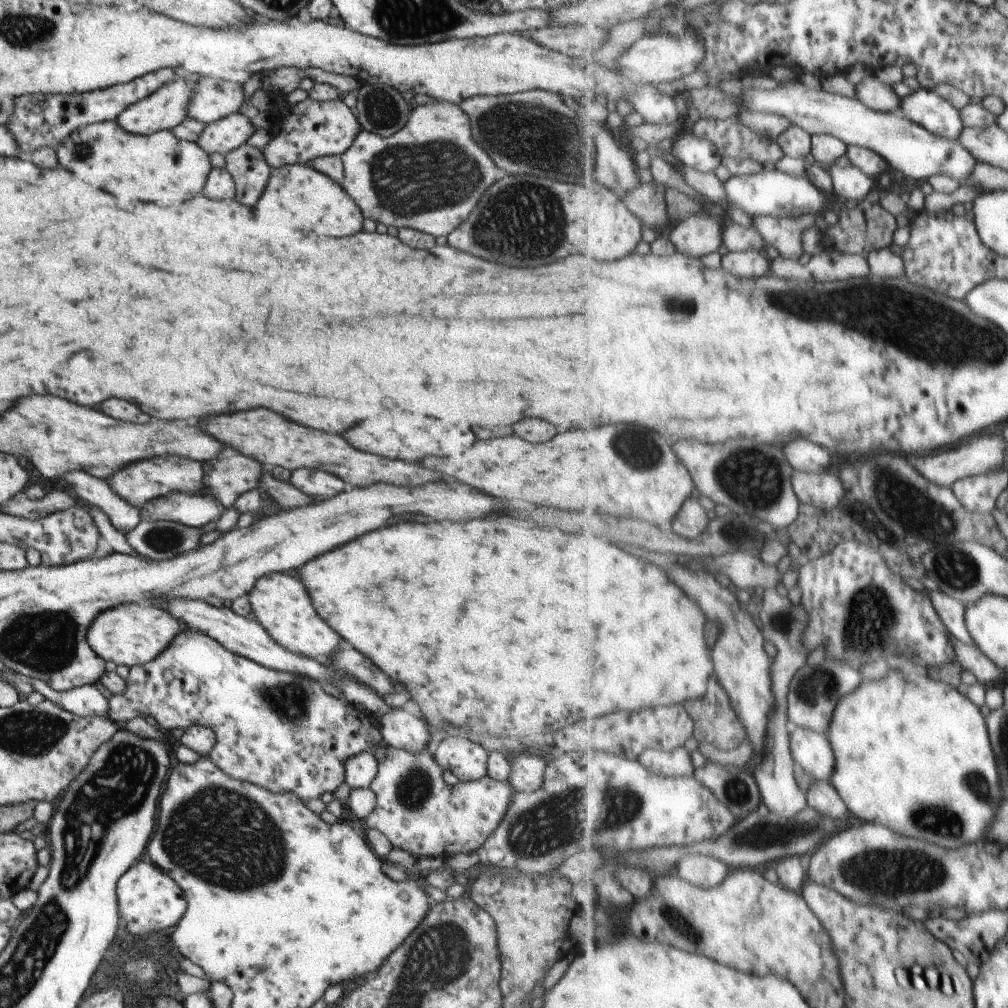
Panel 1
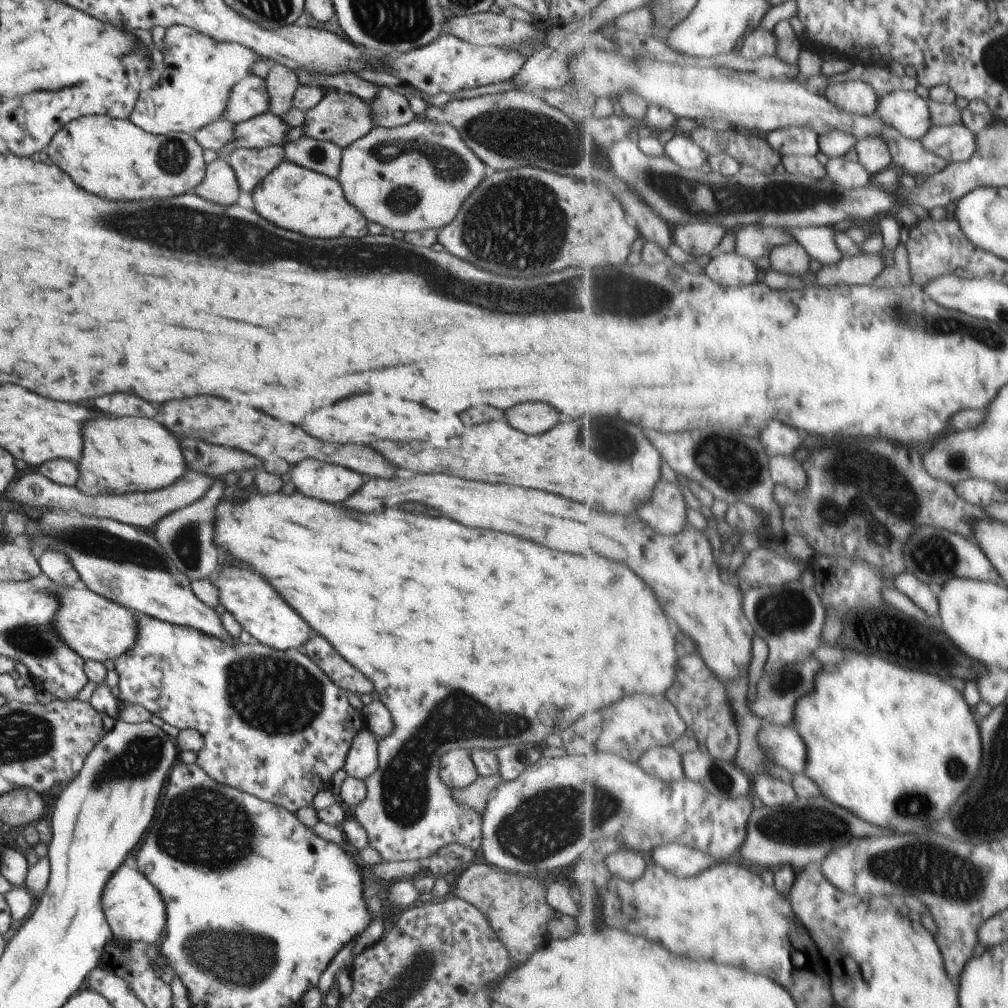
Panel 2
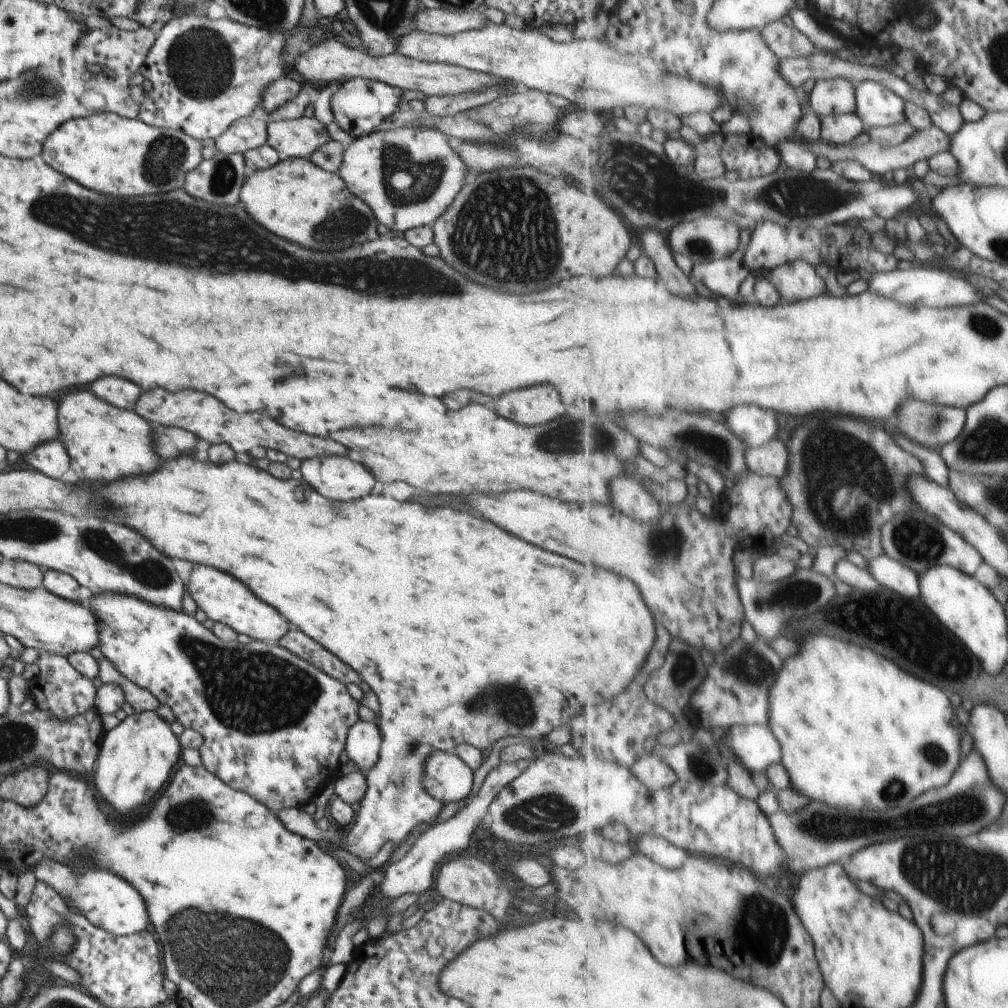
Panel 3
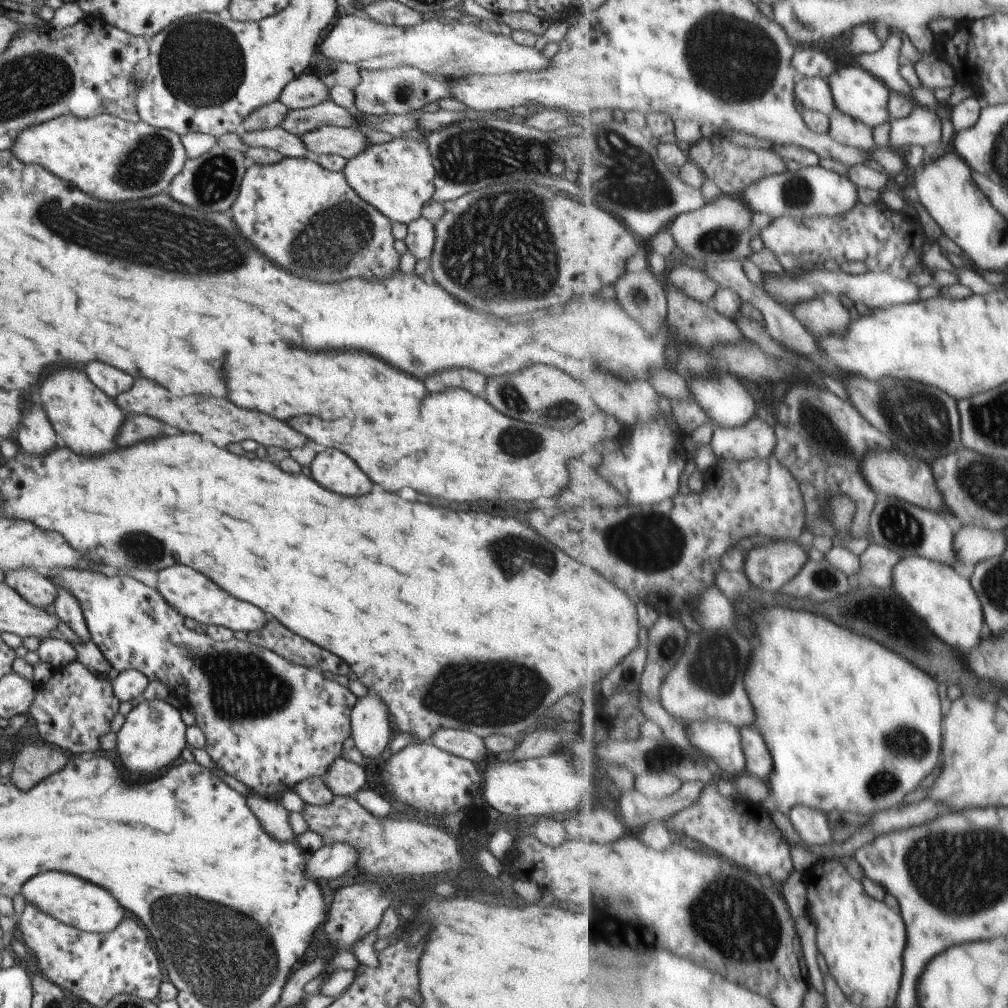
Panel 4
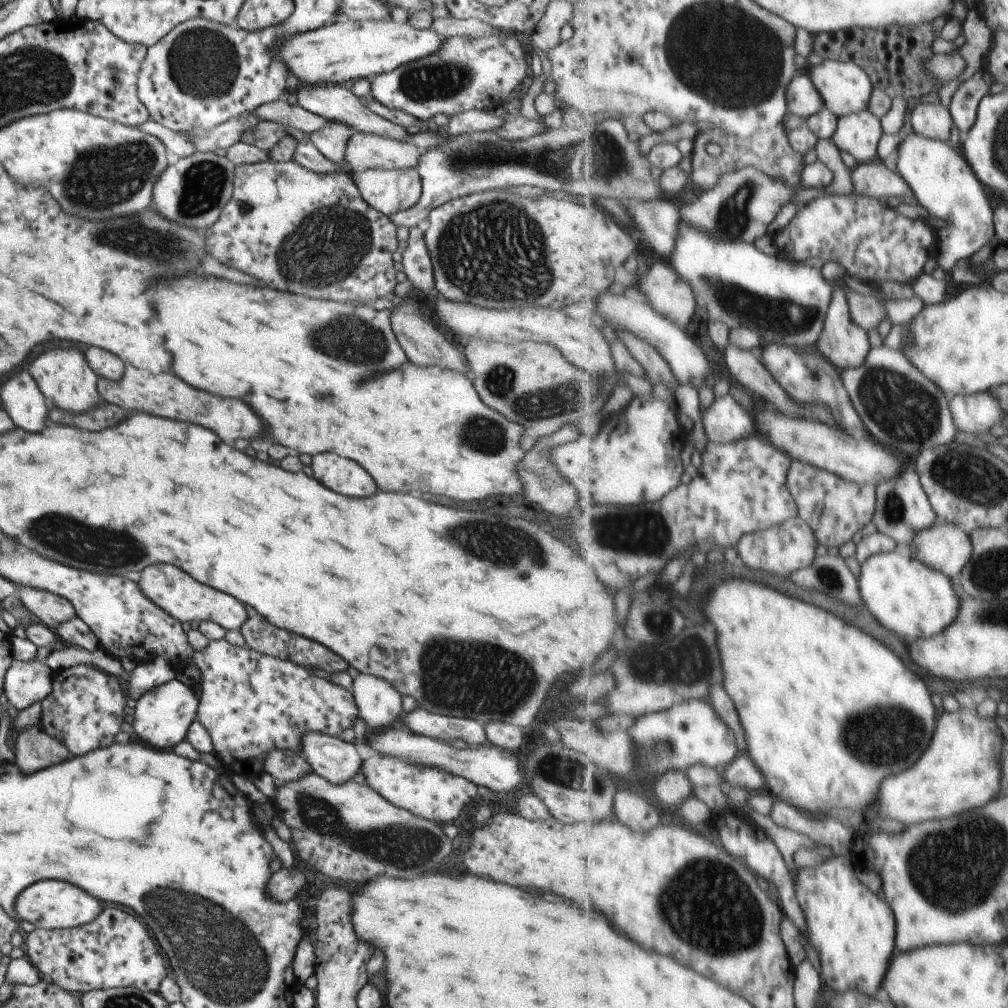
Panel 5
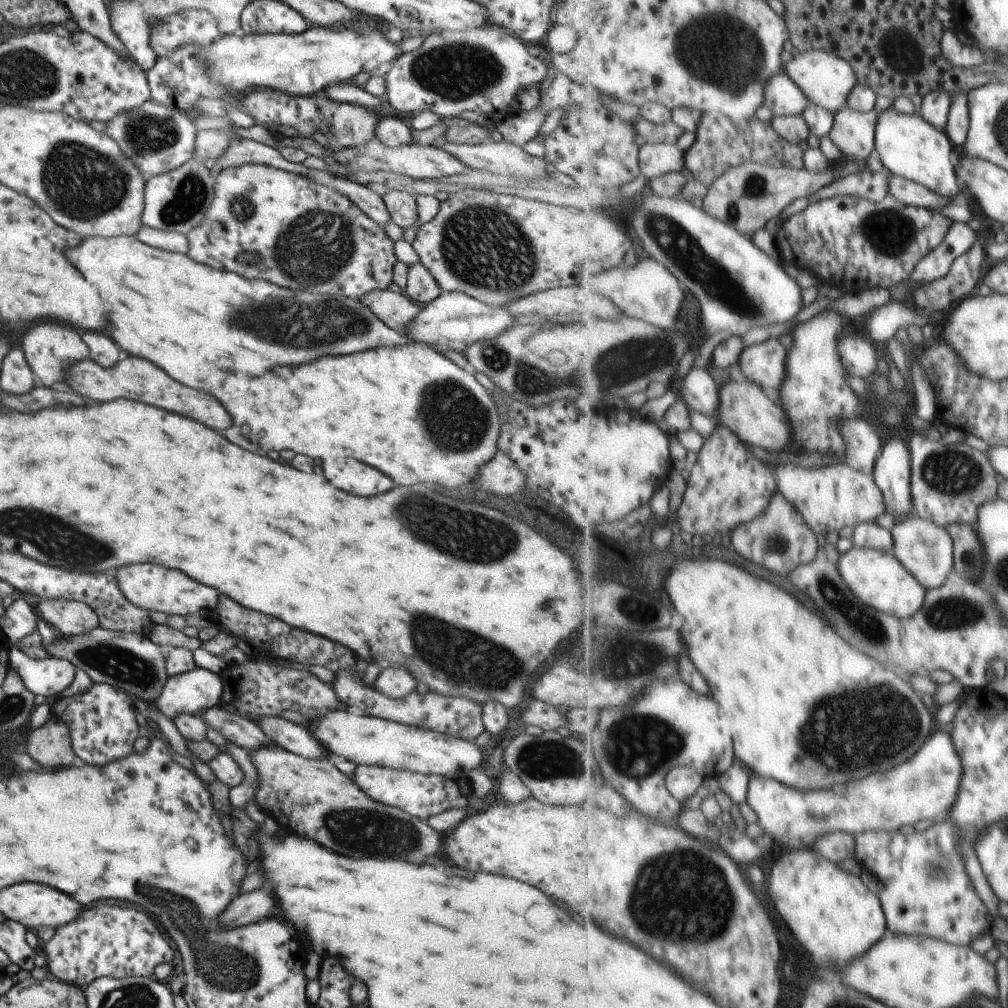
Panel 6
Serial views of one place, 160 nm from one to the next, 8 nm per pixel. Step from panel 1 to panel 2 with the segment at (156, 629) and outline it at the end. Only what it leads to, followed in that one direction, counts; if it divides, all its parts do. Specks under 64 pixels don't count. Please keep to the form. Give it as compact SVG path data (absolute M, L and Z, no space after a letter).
M81 579L70 587L60 587L54 594L58 605L50 618L50 630L83 660L114 660L134 645L135 614L102 596L91 592Z

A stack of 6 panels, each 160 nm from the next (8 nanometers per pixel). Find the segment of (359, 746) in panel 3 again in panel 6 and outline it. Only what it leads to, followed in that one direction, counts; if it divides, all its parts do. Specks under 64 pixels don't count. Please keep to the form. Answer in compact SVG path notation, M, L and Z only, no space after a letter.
M384 667L373 684L374 689L393 698L401 698L415 688L415 677L403 667Z

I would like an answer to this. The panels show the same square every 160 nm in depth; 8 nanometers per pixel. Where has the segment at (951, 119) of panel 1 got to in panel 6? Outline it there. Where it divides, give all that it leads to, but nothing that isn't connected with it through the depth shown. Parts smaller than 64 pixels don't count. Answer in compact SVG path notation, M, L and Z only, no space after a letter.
M823 50L799 52L793 60L788 55L784 70L807 95L811 103L828 108L834 113L847 106L848 96L851 91L854 91L854 86L858 84L853 68L843 58L837 58L835 54L829 54Z

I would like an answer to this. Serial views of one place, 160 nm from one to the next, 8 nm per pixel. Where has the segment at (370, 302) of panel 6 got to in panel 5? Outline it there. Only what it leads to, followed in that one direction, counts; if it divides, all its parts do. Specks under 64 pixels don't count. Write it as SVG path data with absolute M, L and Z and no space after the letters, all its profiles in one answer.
M392 295L376 298L371 306L375 310L388 310L390 312L390 327L397 344L405 353L406 360L417 364L417 366L437 365L441 368L448 368L452 371L463 373L469 376L467 361L462 355L460 348L451 344L446 335L433 324L431 318L425 317L421 312L417 301L403 299L399 306L395 306L391 302Z

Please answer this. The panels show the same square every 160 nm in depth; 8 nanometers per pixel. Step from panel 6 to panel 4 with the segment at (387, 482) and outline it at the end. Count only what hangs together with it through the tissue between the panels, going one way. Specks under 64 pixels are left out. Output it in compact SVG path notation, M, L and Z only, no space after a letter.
M321 450L311 460L311 478L341 496L363 496L371 490L369 478L339 450Z

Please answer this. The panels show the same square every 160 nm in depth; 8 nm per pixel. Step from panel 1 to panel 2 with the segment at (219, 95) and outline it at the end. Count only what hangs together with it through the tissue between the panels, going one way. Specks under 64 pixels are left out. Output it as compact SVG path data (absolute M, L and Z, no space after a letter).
M249 75L232 87L221 119L240 123L263 114L267 110L268 94L264 79Z

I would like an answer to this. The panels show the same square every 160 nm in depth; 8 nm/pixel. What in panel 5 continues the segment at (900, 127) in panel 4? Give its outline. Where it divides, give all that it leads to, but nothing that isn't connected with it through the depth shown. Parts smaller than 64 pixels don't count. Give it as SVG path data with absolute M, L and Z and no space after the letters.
M941 100L916 104L910 114L910 122L915 133L946 142L951 139L955 126L950 108Z

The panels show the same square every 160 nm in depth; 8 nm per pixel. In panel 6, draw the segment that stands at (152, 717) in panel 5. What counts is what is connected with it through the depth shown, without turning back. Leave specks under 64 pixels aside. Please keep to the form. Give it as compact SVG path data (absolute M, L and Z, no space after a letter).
M195 667L171 675L156 698L156 707L169 719L177 713L202 716L209 707L218 705L224 686L219 673Z

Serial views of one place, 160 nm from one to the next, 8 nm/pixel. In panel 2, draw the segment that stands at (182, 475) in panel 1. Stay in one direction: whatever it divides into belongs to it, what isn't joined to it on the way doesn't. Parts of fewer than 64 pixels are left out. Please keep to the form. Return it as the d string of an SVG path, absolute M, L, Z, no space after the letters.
M95 414L81 424L83 450L80 452L77 488L83 494L125 494L159 490L173 484L183 472L177 440L157 422L145 418L111 418Z

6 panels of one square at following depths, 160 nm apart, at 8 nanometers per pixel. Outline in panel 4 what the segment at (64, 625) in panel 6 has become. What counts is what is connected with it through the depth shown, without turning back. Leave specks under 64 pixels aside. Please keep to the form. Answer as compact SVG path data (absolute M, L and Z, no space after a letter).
M15 569L4 573L3 582L25 602L40 609L51 608L56 597L54 584L33 569Z

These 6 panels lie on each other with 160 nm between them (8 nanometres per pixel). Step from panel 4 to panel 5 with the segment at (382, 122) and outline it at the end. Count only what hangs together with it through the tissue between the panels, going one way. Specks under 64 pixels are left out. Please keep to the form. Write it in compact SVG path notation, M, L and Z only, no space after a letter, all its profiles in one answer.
M282 97L273 102L265 103L264 105L259 106L259 108L255 109L254 111L245 114L251 114L254 117L257 117L259 121L269 121L270 123L278 123L279 125L284 125L285 127L291 126L291 128L295 128L295 130L301 130L301 132L303 132L306 136L314 130L320 129L321 127L325 127L325 124L327 124L328 121L325 120L322 116L313 114L312 112L309 112L304 108L301 108L301 106L299 105L289 104Z

